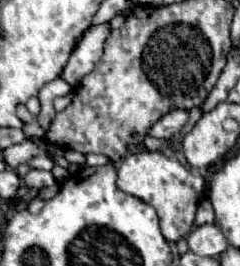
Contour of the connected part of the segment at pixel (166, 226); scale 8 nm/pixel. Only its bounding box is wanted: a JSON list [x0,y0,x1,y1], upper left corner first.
[117,150,203,242]

